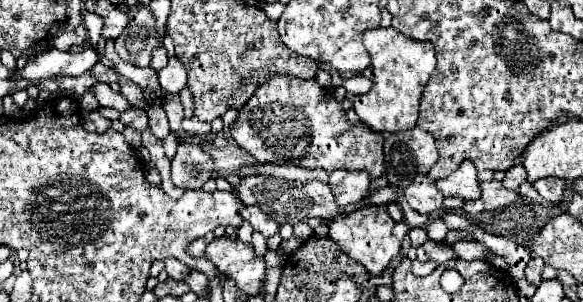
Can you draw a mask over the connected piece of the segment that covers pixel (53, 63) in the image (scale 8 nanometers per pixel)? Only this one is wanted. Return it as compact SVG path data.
M90 46L80 54L60 52L50 48L48 52L40 52L36 58L30 58L24 68L16 70L16 78L20 80L48 80L62 76L80 76L90 70L98 62L98 52Z

